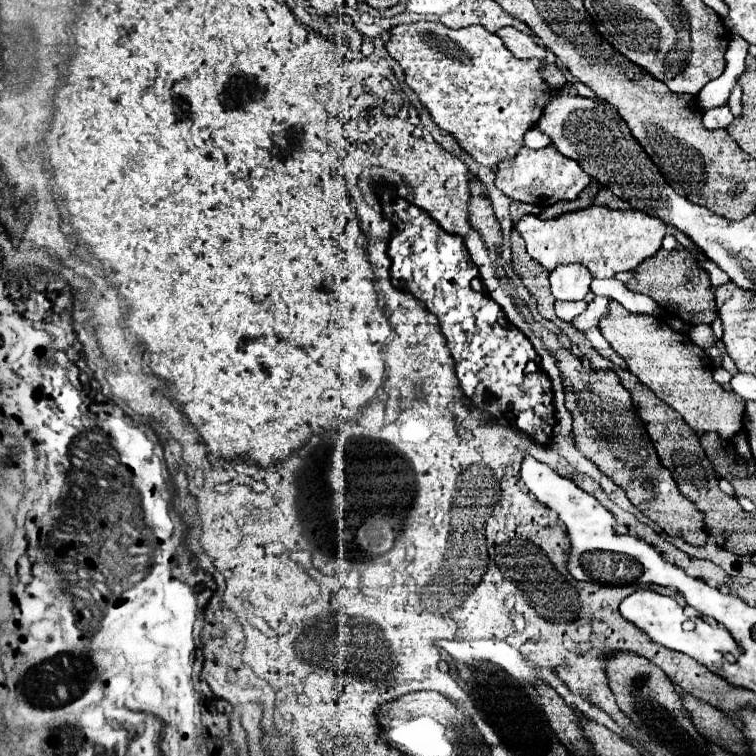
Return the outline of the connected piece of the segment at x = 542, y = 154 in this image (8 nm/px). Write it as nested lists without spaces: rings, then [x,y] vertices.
[[[547,145],[539,151],[531,151],[527,147],[521,147],[517,157],[505,159],[497,165],[497,179],[495,185],[513,201],[523,201],[523,203],[535,203],[539,207],[553,205],[563,199],[575,199],[587,185],[589,185],[589,175],[579,167],[577,161],[563,157],[553,145]]]

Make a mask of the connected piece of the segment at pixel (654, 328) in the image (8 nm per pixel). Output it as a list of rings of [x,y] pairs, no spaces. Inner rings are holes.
[[[609,301],[609,313],[601,319],[599,329],[603,337],[611,343],[611,347],[627,361],[629,371],[637,375],[637,379],[643,385],[647,385],[659,399],[663,399],[667,405],[679,411],[691,429],[699,433],[715,431],[721,439],[731,439],[735,433],[741,431],[745,399],[737,397],[735,391],[723,389],[713,379],[715,365],[709,361],[703,349],[699,349],[697,345],[685,345],[693,343],[687,333],[673,331],[663,319],[657,319],[653,315],[629,313],[617,301]],[[681,375],[701,375],[701,377],[697,379],[697,383],[691,383],[691,379],[681,383]],[[695,387],[697,395],[687,393]]]

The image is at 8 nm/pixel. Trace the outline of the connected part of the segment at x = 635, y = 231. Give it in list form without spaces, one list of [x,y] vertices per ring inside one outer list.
[[[597,205],[549,220],[529,214],[515,227],[525,239],[527,253],[549,271],[565,263],[581,263],[593,277],[615,277],[621,271],[633,271],[639,263],[653,257],[661,249],[667,229],[661,219],[653,219],[641,211],[617,211]]]

